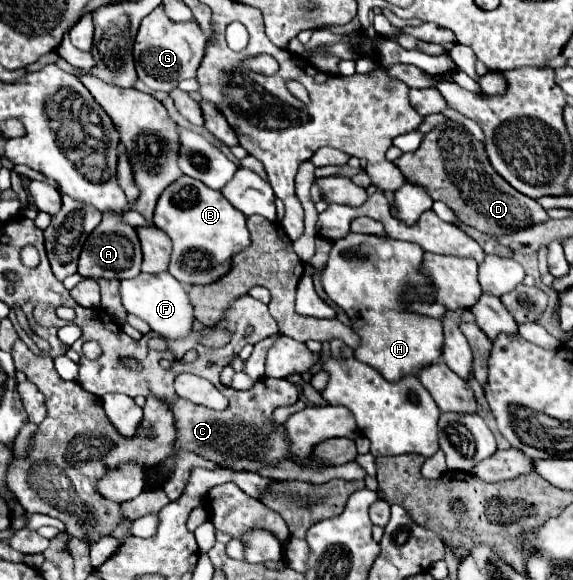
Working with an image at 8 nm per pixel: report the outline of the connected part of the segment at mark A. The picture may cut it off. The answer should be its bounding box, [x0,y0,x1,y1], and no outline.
[79,212,141,278]

